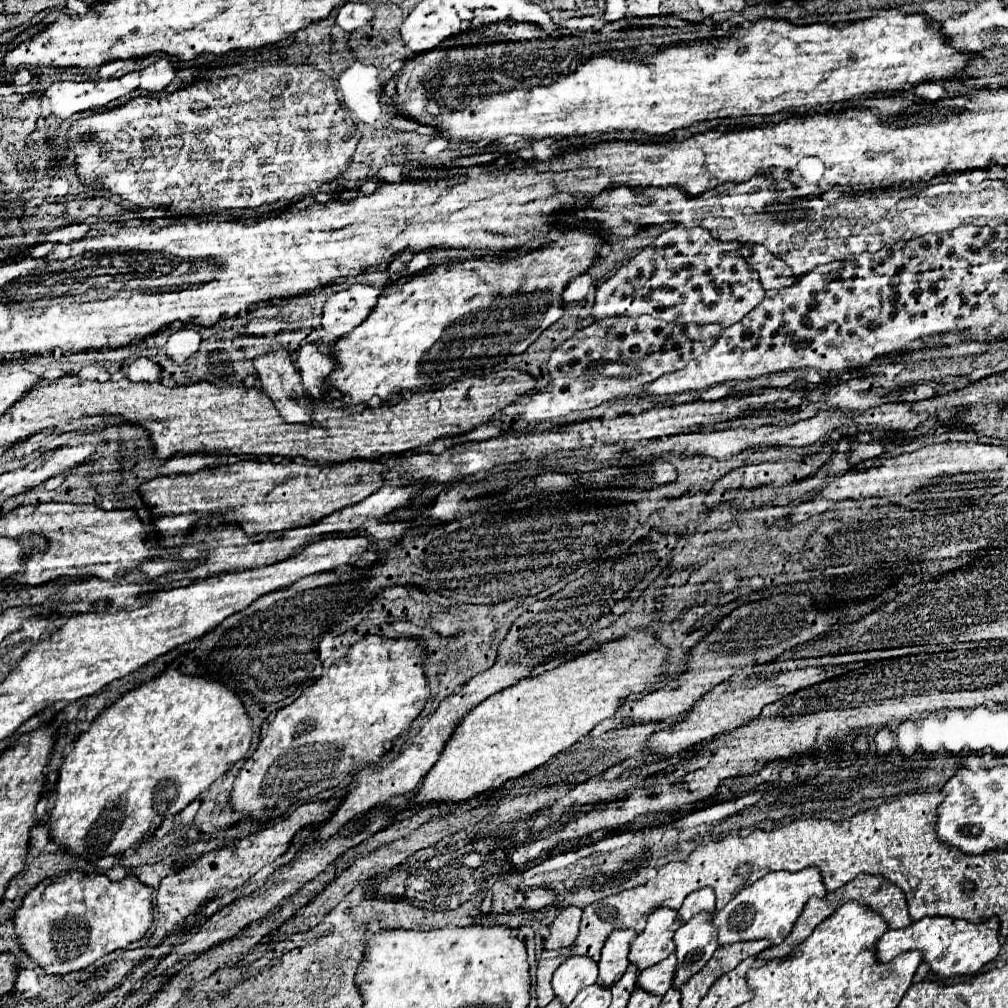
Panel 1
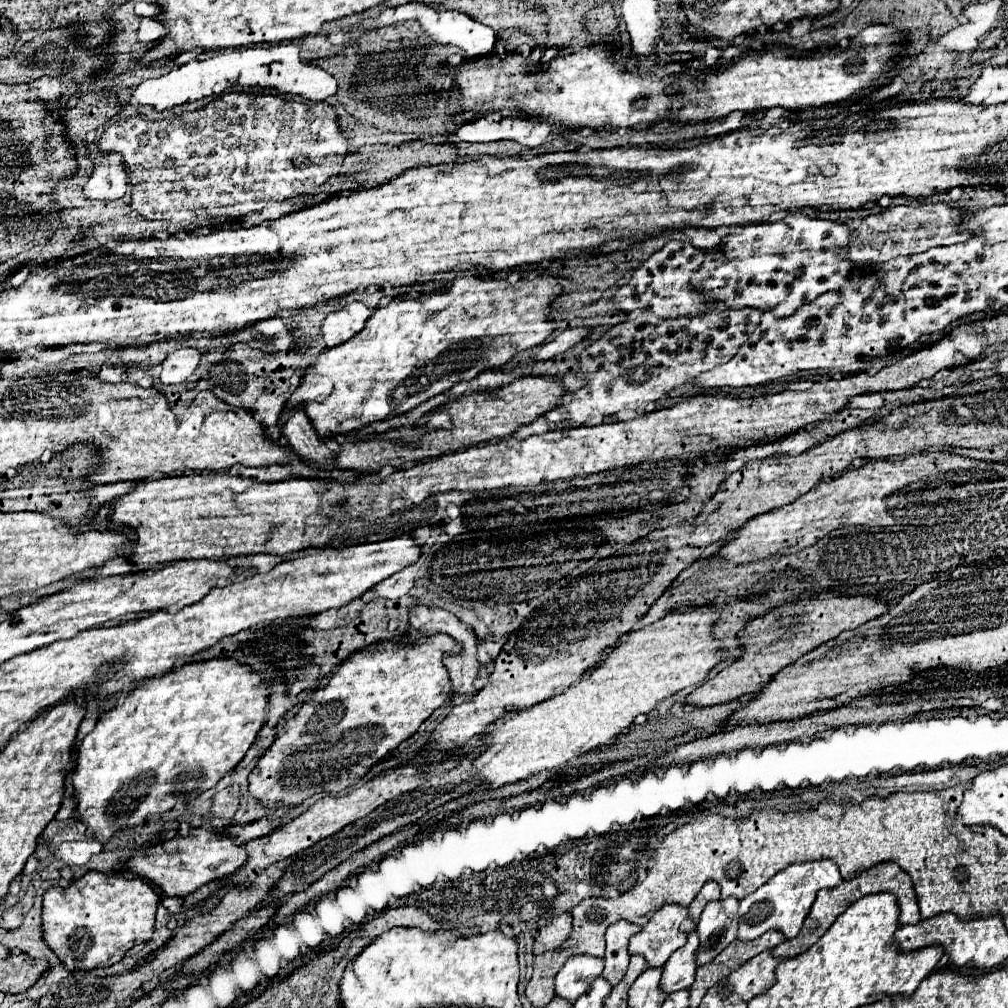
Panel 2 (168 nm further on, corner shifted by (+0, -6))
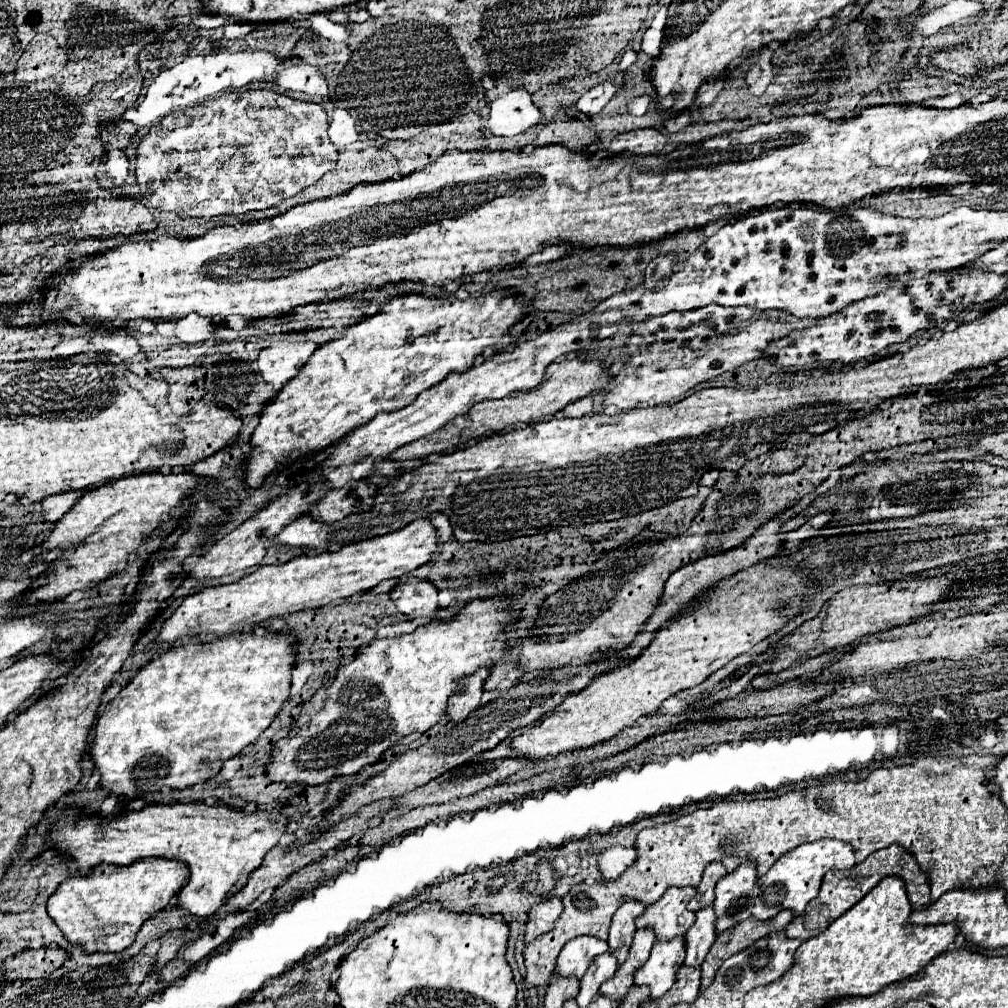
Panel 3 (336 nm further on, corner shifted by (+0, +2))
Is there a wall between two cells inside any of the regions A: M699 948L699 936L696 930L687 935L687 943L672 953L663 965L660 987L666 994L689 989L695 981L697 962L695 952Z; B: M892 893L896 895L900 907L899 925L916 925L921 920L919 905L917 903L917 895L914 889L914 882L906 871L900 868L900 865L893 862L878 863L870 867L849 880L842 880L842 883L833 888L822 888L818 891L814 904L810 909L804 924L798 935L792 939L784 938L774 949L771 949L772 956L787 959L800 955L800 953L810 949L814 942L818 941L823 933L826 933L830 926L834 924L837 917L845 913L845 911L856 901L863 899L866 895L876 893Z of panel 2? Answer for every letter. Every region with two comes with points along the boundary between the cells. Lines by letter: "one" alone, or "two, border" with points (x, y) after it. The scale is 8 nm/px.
A: one
B: one

